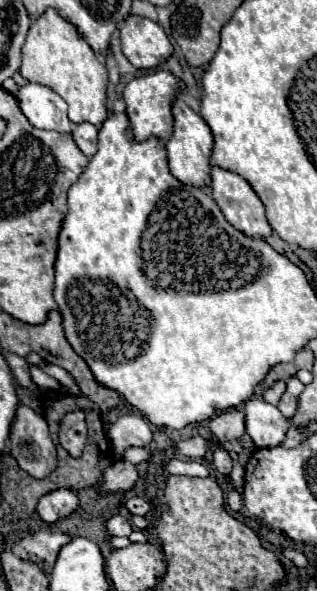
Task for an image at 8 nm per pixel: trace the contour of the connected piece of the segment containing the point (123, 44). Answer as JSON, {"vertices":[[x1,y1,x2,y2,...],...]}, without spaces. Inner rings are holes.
{"vertices":[[128,16,120,26,120,48,128,62,140,70,164,64,172,54,172,44,158,22,142,16]]}

